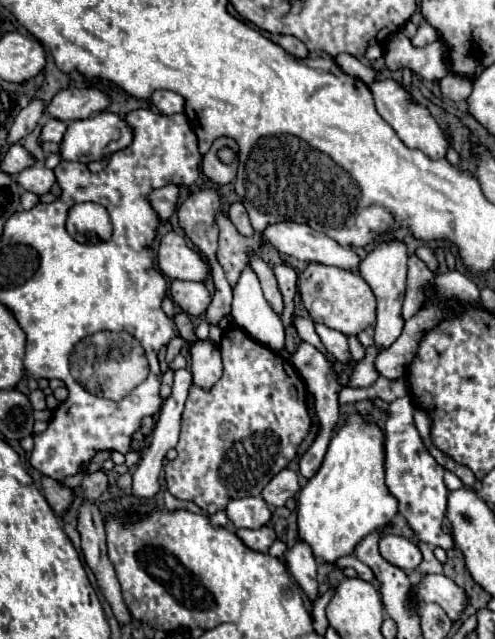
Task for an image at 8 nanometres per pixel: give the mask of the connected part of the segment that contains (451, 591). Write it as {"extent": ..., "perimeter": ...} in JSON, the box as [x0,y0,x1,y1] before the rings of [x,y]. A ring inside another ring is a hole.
{"extent":[417,574,467,620],"perimeter":[[[421,574],[417,580],[419,598],[423,602],[439,604],[451,620],[457,620],[467,604],[465,592],[445,574]]]}

